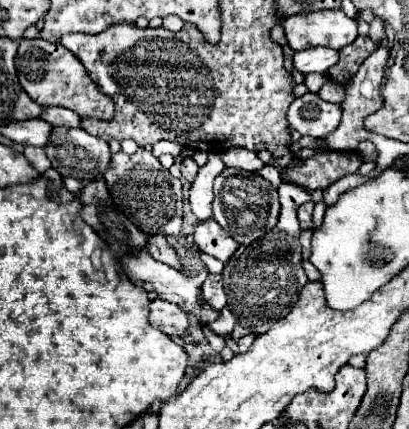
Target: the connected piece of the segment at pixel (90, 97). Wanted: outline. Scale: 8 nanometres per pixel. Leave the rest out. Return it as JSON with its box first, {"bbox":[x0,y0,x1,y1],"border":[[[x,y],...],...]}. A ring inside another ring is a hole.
{"bbox":[16,40,114,120],"border":[[[20,40],[16,54],[16,70],[22,88],[40,106],[62,106],[74,110],[80,116],[92,116],[100,120],[110,120],[114,116],[112,100],[98,90],[98,86],[88,78],[82,62],[70,54],[62,44],[52,44],[46,40]]]}

